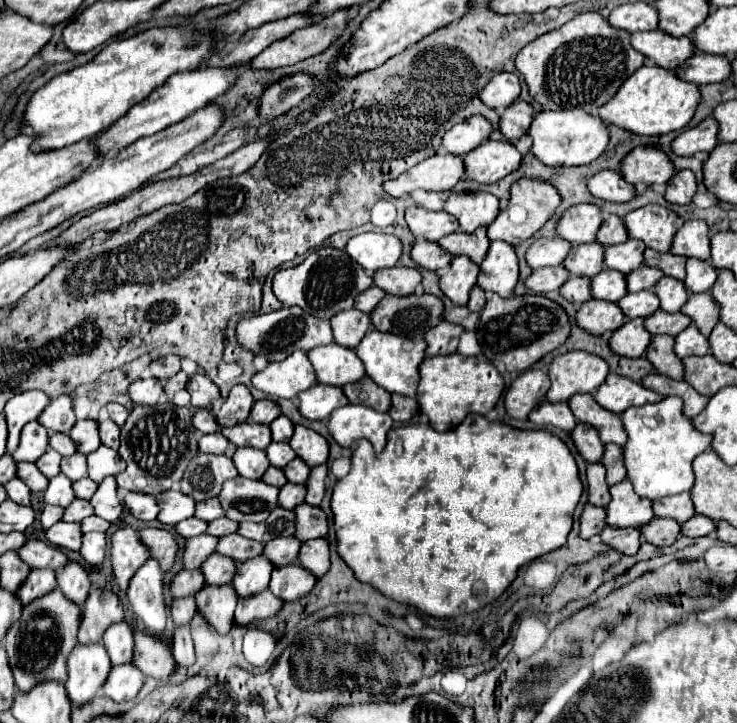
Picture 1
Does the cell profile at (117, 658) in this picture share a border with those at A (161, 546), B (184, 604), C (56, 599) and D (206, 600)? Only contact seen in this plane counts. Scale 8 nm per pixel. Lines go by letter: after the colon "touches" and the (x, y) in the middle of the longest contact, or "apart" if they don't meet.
A: apart
B: apart
C: apart
D: apart

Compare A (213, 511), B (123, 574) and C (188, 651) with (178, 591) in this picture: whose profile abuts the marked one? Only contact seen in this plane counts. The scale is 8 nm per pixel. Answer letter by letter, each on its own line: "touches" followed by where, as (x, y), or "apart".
A: apart
B: apart
C: apart

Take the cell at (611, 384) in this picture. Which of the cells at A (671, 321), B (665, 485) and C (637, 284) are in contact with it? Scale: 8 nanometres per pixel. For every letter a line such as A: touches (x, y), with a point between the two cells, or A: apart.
A: apart
B: touches (641, 405)
C: apart

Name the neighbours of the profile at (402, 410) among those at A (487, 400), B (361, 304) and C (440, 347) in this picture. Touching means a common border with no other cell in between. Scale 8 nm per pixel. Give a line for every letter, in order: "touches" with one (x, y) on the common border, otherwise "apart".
A: touches (417, 406)
B: apart
C: apart

